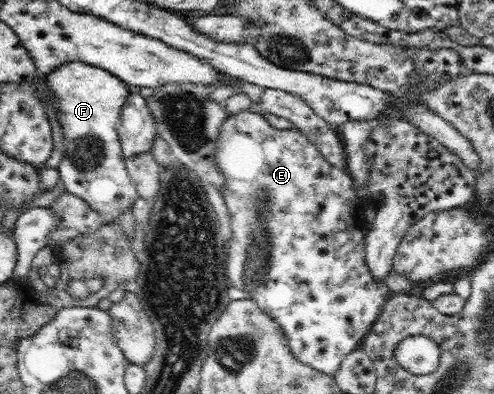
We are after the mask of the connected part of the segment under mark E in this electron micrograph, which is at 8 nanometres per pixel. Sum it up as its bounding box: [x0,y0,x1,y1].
[215,110,391,375]

